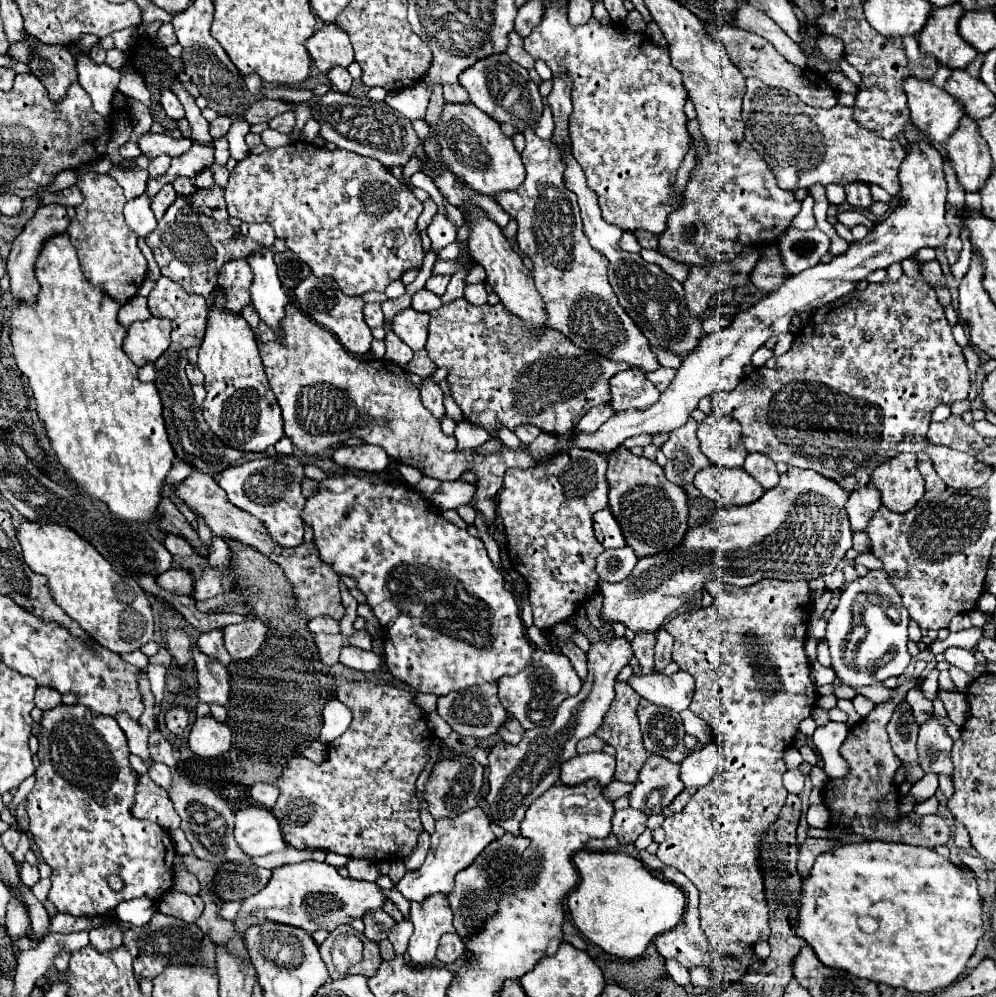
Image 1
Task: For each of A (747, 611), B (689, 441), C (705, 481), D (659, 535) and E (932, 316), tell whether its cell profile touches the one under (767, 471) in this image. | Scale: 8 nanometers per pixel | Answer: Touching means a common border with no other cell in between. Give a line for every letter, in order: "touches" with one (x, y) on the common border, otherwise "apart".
A: apart
B: apart
C: touches (753, 478)
D: apart
E: touches (764, 454)

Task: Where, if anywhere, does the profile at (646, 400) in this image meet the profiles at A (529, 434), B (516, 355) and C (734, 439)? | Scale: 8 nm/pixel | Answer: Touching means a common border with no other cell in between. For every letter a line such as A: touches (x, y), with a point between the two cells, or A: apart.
A: apart
B: touches (609, 381)
C: apart

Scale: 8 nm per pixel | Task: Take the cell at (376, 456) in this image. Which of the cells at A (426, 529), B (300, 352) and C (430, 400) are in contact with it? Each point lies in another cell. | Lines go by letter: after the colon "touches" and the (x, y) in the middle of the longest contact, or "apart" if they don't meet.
A: touches (362, 471)
B: touches (381, 448)
C: apart

